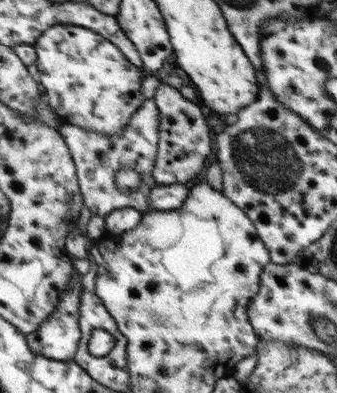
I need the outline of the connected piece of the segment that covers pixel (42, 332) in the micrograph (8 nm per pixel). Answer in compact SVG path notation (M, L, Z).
M76 269L72 288L68 288L68 292L64 292L58 311L54 312L40 329L27 335L28 341L31 342L31 349L37 355L57 361L73 361L77 357L83 339L82 326L80 325L80 315L83 313L83 294L87 291L82 283L82 276L82 272Z

